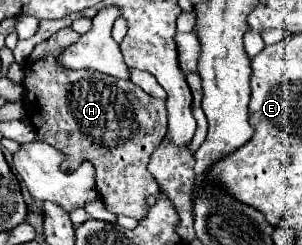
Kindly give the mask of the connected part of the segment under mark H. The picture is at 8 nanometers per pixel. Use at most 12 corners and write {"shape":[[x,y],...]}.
{"shape":[[62,28],[24,64],[36,140],[86,158],[112,214],[144,218],[166,102],[66,70]]}

